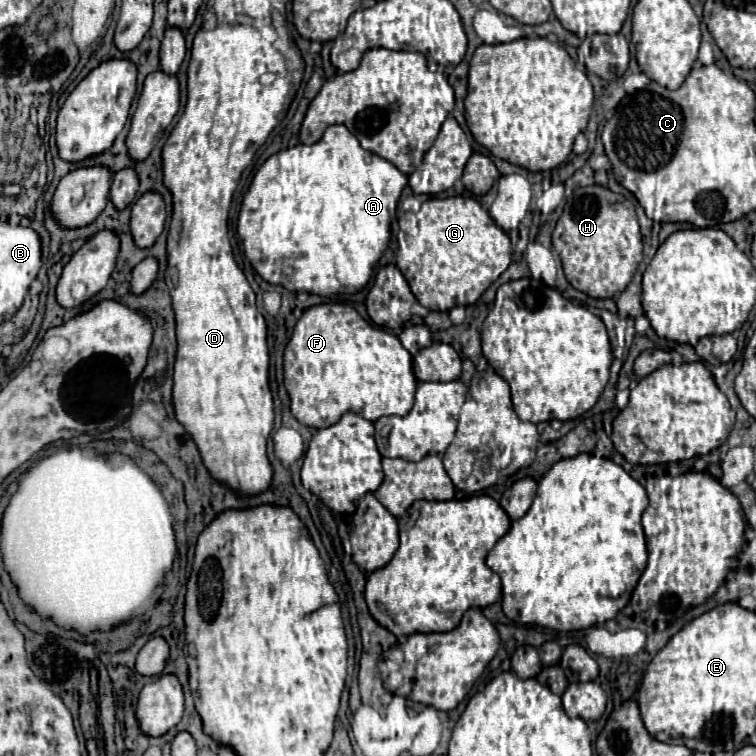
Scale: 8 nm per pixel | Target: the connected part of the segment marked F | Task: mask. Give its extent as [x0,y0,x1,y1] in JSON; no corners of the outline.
[284,304,418,428]

